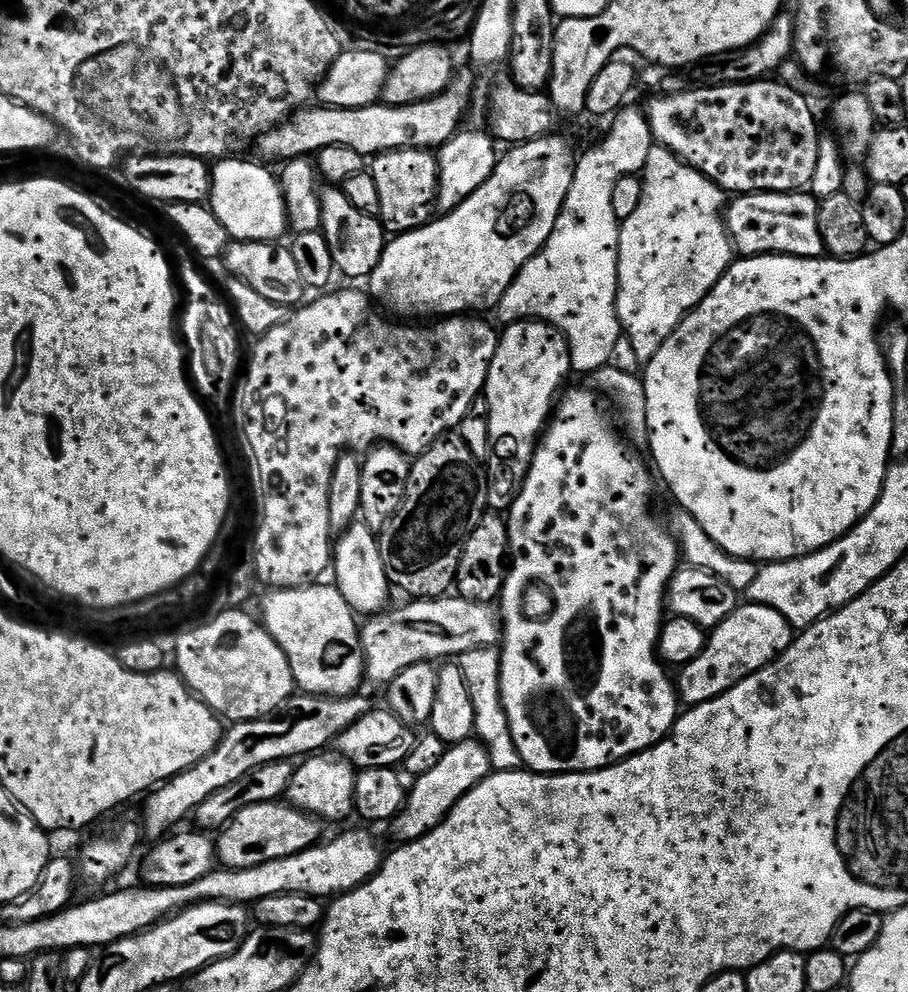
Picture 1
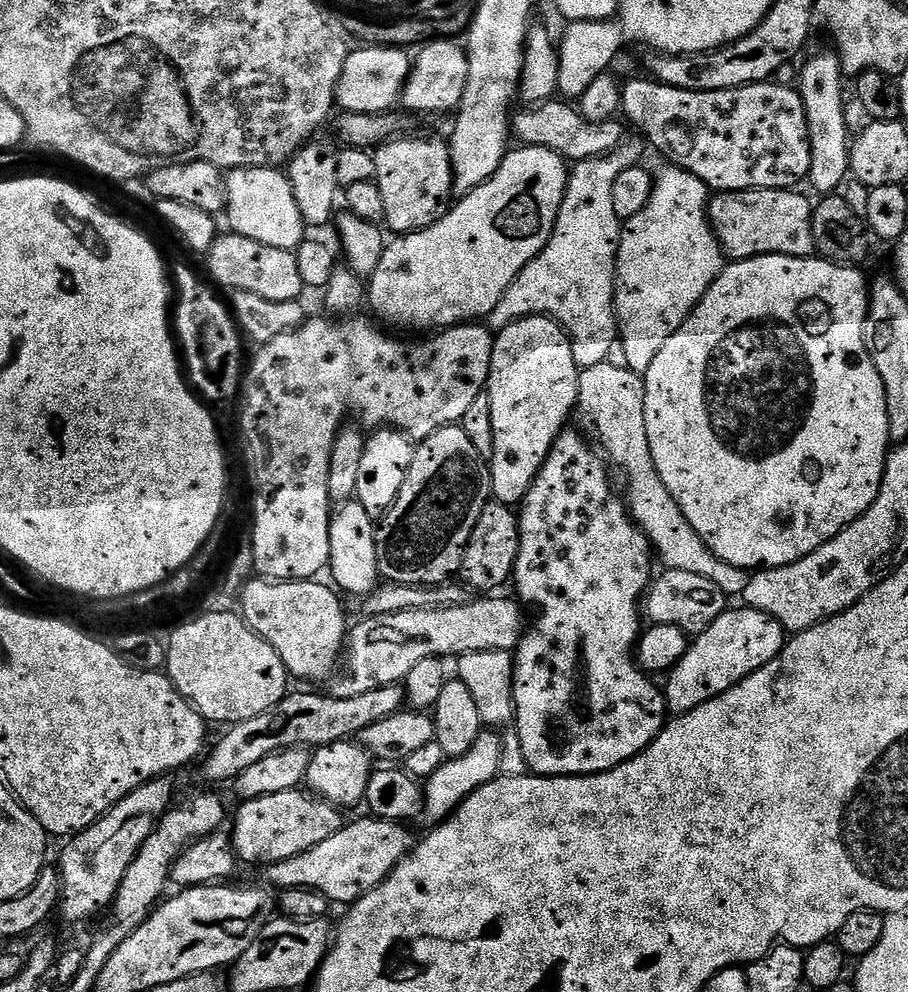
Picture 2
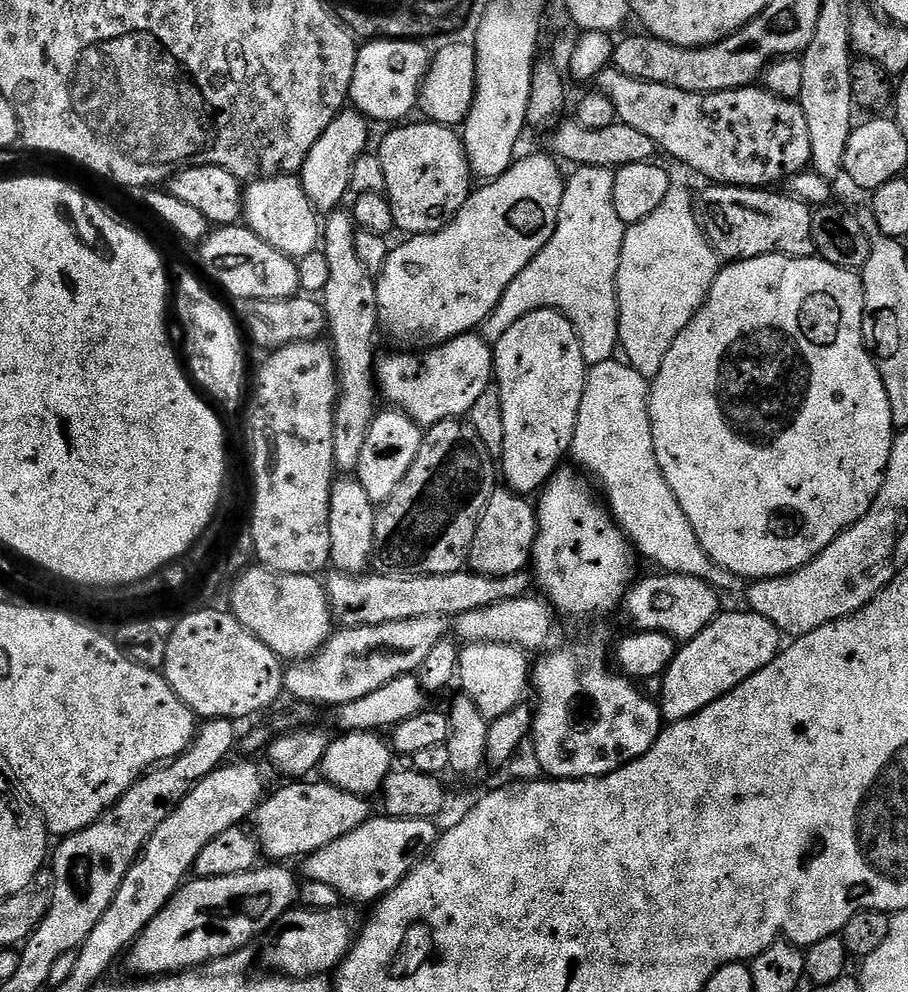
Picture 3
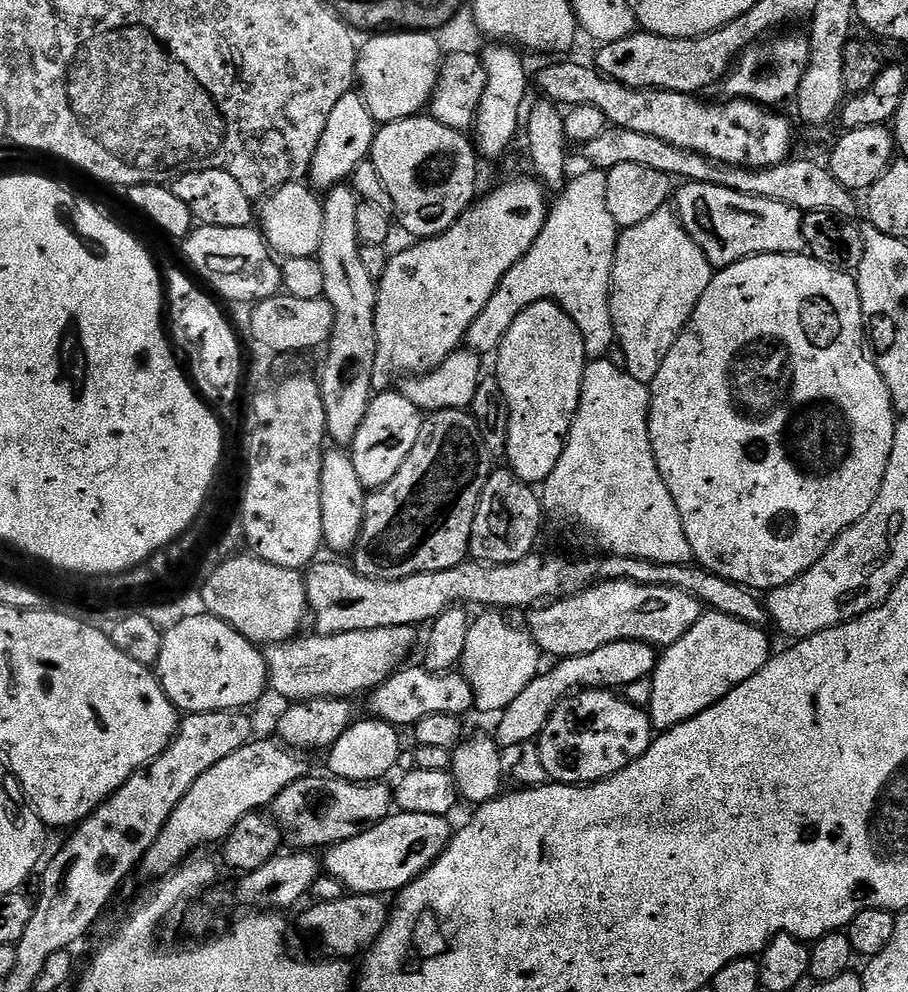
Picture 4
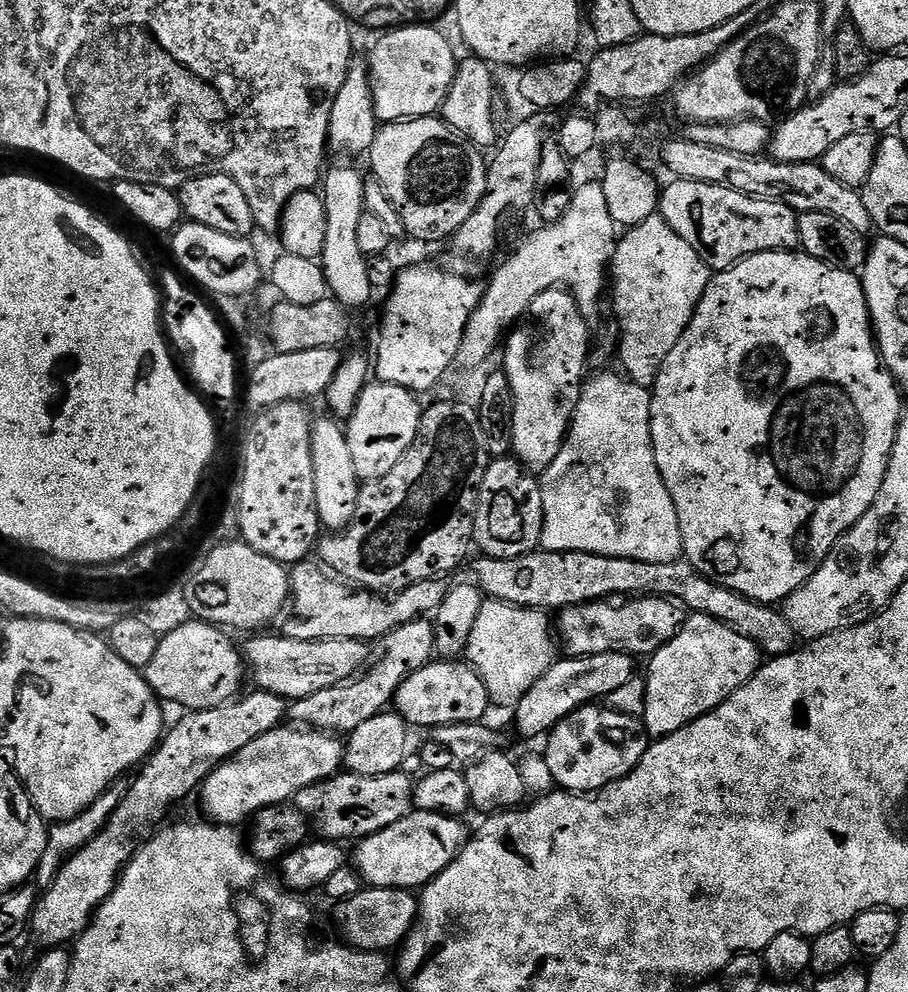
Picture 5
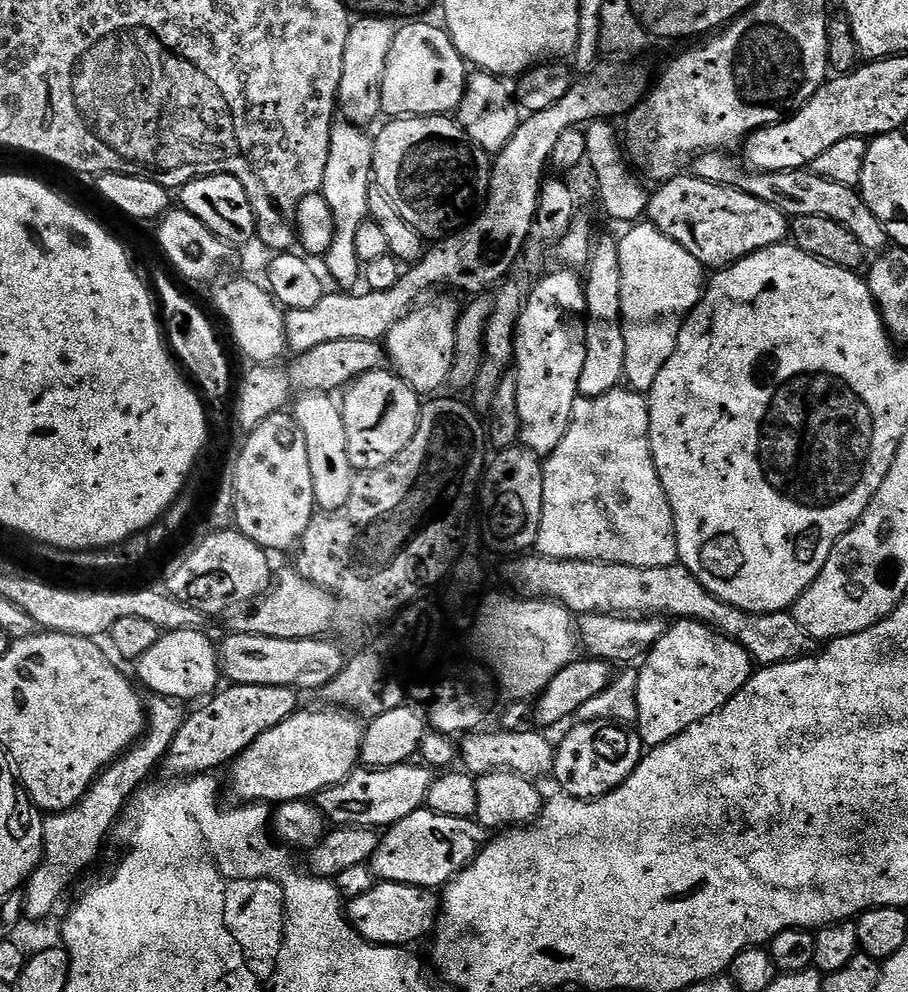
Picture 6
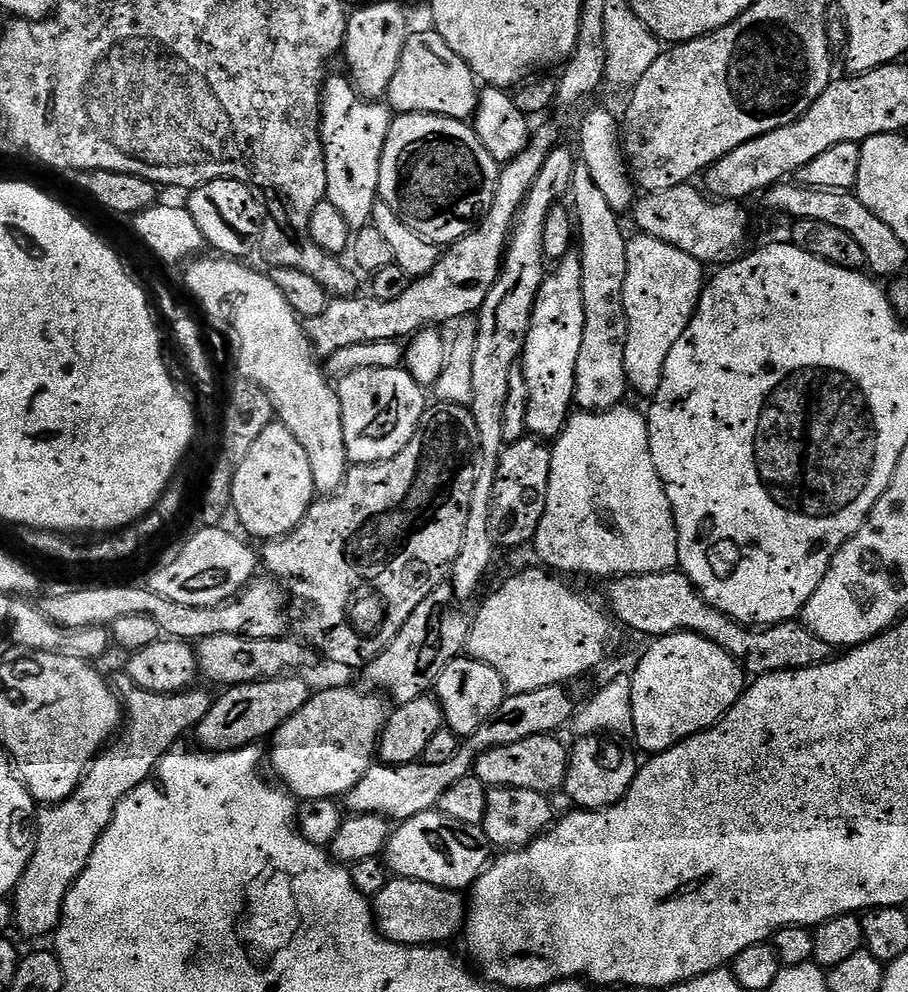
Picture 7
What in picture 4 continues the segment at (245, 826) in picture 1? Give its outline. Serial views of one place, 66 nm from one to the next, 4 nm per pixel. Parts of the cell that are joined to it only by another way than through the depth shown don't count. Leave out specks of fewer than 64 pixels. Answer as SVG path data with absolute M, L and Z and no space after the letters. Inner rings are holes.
M309 774L302 779L294 781L282 794L278 794L270 805L271 815L280 826L281 832L289 841L296 843L295 847L300 850L327 850L333 844L346 842L346 838L354 838L382 822L394 811L394 792L387 783L373 782L371 784L355 784L349 780L339 780L337 776L323 774L315 776Z

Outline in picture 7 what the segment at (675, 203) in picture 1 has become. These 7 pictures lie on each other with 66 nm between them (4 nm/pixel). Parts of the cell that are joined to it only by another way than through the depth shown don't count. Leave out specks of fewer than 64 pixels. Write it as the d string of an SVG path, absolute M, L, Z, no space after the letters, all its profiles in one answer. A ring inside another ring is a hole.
M633 235L626 250L626 286L624 287L624 309L628 319L628 338L626 340L626 378L633 393L641 392L645 398L656 395L658 386L662 386L662 374L674 342L682 338L686 326L692 320L700 296L706 283L705 265L690 254L670 246L653 236Z

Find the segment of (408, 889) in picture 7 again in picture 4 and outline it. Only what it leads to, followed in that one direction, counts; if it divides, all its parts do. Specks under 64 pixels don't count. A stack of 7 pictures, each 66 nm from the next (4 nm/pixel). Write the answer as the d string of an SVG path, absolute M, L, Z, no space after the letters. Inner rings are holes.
M345 894L338 898L338 902L313 903L312 908L305 910L300 924L306 931L313 932L320 939L320 944L329 952L327 954L329 957L348 962L353 959L351 956L359 957L367 953L387 926L390 904L386 901L384 896Z

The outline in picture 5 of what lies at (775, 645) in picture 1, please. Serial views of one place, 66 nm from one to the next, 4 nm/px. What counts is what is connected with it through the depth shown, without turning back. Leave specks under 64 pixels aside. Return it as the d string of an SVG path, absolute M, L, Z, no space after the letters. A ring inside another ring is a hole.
M701 612L689 615L682 630L647 661L648 681L644 684L642 728L649 737L669 736L682 726L702 718L734 694L760 669L762 653L750 638Z

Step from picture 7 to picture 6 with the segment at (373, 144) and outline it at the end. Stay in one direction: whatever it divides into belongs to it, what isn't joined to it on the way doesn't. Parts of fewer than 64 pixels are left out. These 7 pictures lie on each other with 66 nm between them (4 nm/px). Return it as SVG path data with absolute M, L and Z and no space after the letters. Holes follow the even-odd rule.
M340 122L333 127L330 138L330 158L326 162L326 178L322 194L330 206L330 214L334 214L334 242L330 250L322 257L322 264L328 267L332 275L333 285L344 290L352 290L362 280L362 265L358 253L354 251L358 242L358 230L362 222L370 217L368 203L370 190L374 187L372 174L372 145L371 135L367 136L363 127Z

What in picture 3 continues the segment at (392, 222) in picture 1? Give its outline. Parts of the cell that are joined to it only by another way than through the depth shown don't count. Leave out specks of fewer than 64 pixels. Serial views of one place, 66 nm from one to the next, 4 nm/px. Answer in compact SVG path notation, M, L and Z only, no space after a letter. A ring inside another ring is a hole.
M404 122L384 136L378 155L382 174L386 174L384 192L399 231L412 236L440 232L462 210L474 188L472 168L468 165L464 141L447 124Z

